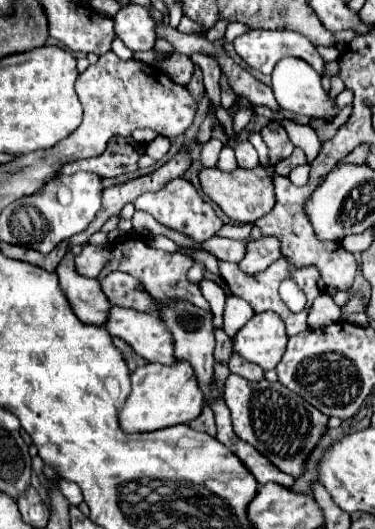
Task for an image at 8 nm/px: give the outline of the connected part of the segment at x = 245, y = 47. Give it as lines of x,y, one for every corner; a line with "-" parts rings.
246,31
234,41
236,53
256,71
270,75
276,63
284,57
298,57
310,63
320,75
326,71
326,61
316,47
296,31

